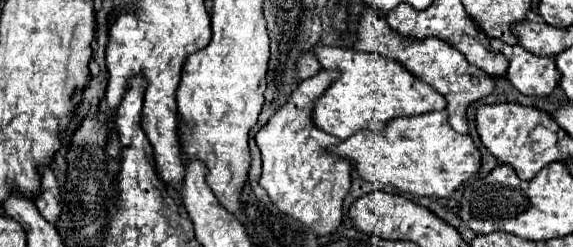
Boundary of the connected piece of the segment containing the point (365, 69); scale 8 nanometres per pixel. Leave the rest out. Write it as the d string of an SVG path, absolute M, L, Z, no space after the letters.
M318 45L312 51L316 53L322 69L338 71L338 79L334 79L328 91L316 99L312 115L318 129L336 135L338 139L346 139L358 129L378 131L394 117L442 111L446 107L446 101L438 91L412 77L400 63L384 55L324 45Z

